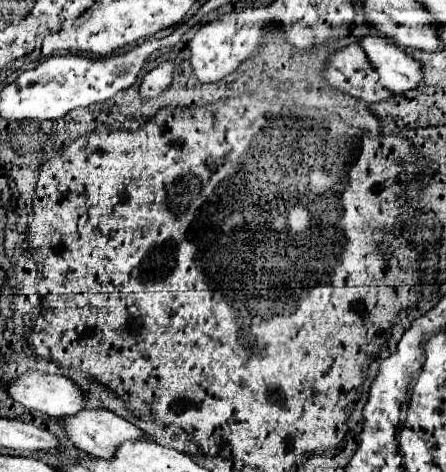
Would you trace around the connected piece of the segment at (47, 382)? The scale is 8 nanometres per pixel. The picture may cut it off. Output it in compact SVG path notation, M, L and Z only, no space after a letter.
M26 371L16 379L4 381L4 387L14 401L52 419L72 415L84 407L84 393L64 375Z

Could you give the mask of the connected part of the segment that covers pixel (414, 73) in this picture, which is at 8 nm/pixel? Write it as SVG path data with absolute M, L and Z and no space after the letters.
M358 37L356 43L364 49L372 69L380 77L380 85L392 89L394 93L402 93L418 87L422 81L420 63L404 53L402 47L388 43L382 37Z

